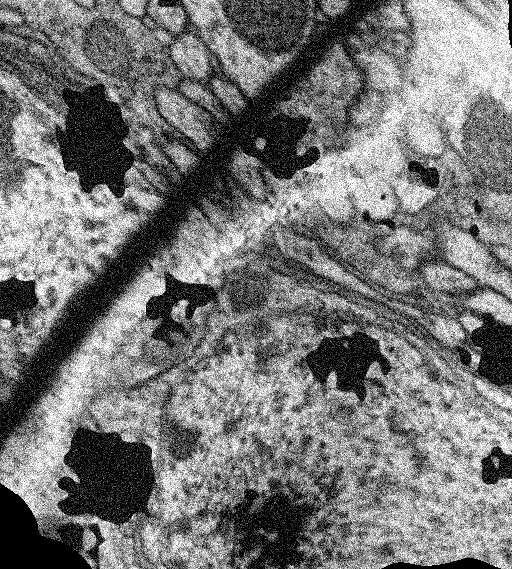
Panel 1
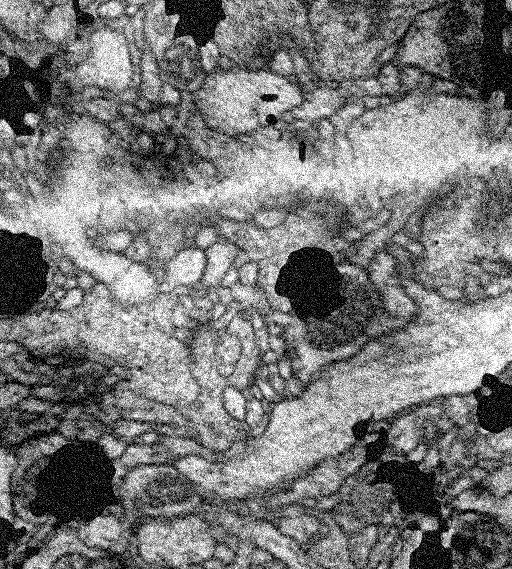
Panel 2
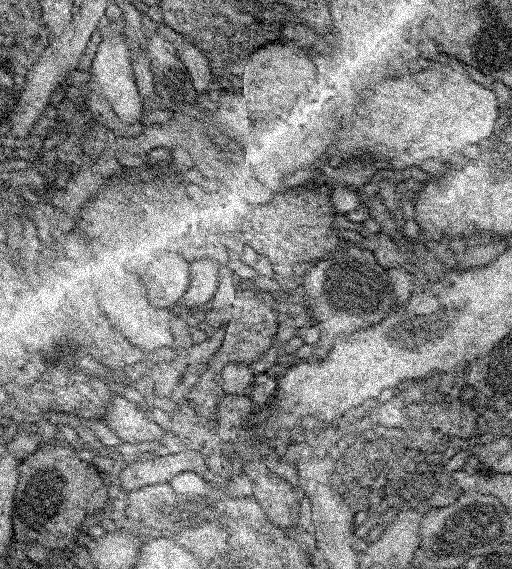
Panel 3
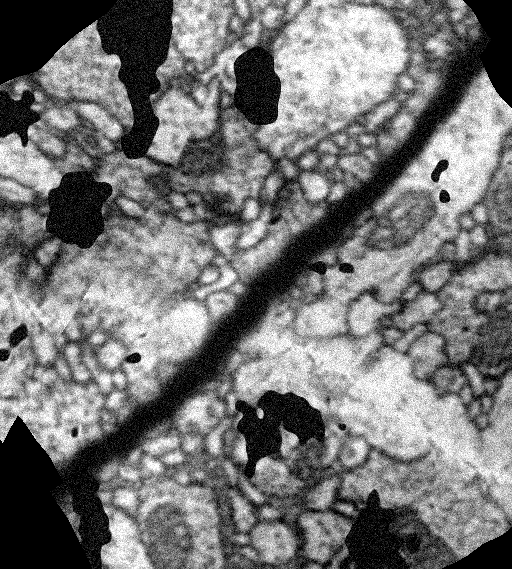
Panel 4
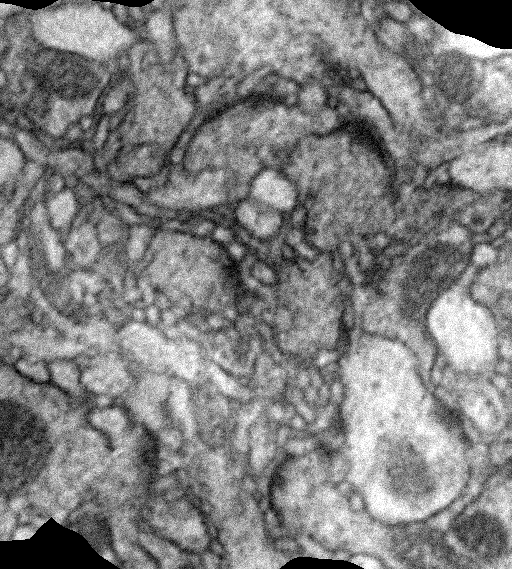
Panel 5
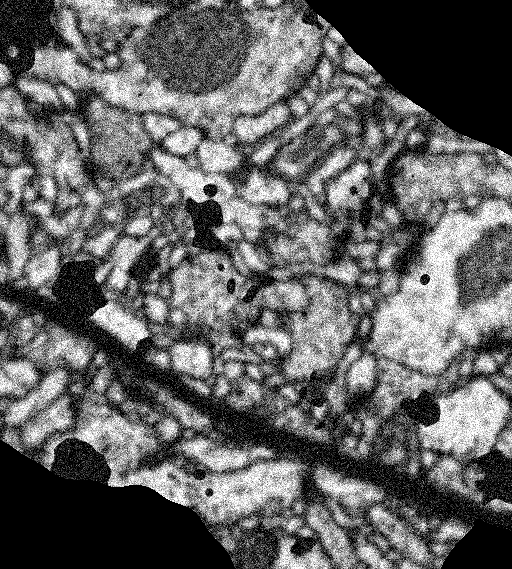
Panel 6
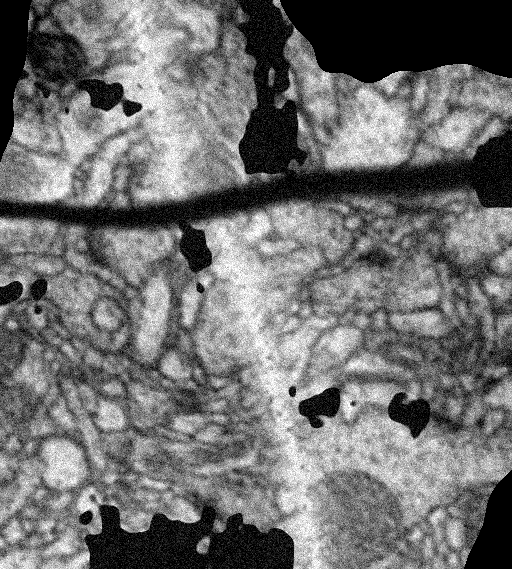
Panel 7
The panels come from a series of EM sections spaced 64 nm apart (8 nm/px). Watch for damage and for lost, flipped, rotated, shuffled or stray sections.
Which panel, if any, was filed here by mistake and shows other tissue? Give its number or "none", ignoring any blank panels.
1

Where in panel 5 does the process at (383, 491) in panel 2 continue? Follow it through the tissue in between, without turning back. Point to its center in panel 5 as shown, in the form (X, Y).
(36, 370)

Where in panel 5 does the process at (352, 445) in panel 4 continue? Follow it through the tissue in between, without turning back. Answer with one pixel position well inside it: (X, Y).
(9, 247)

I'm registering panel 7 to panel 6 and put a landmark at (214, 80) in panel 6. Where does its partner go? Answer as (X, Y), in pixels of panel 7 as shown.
(343, 486)

